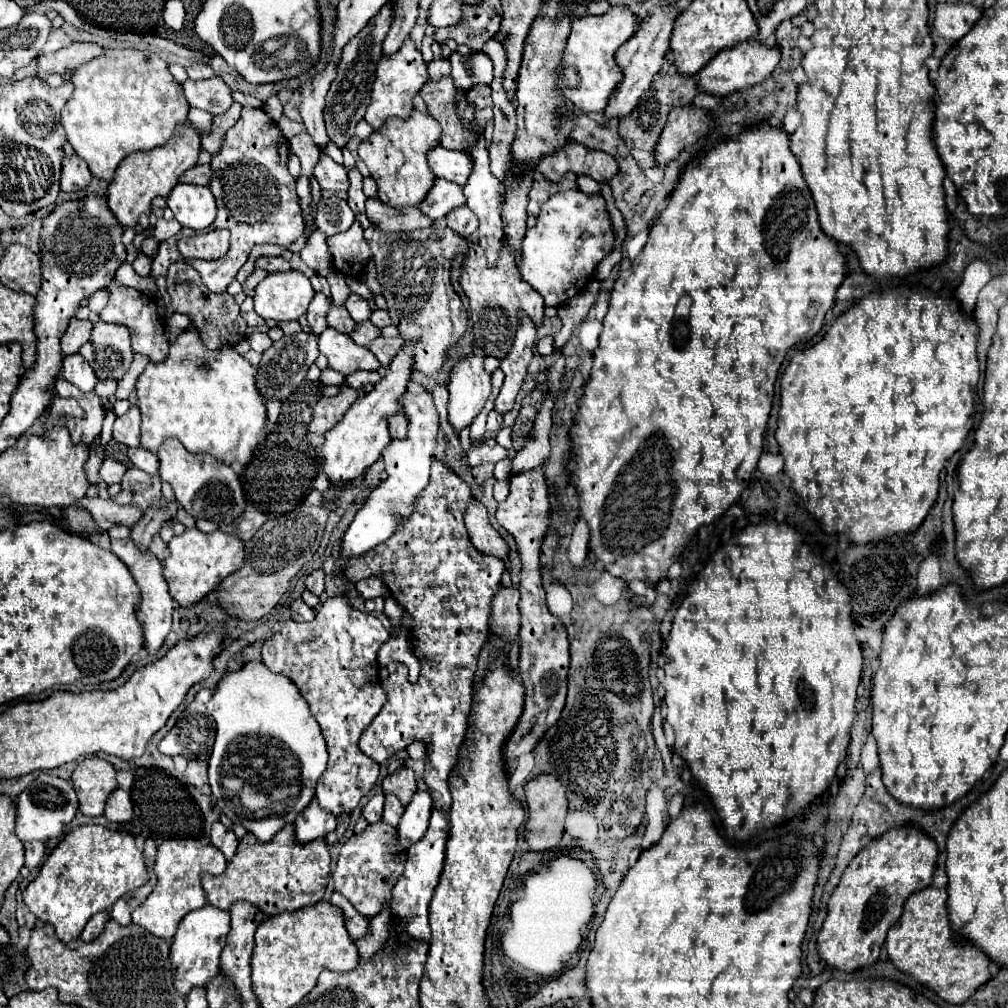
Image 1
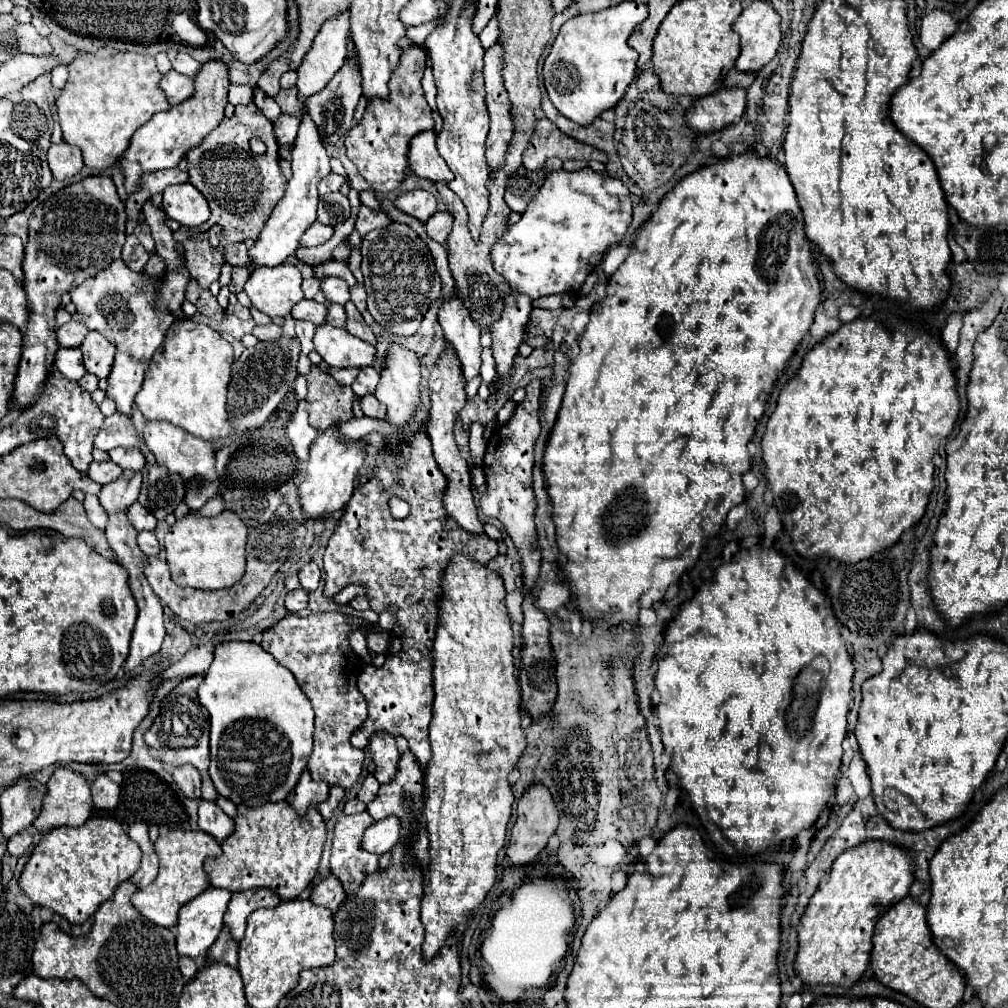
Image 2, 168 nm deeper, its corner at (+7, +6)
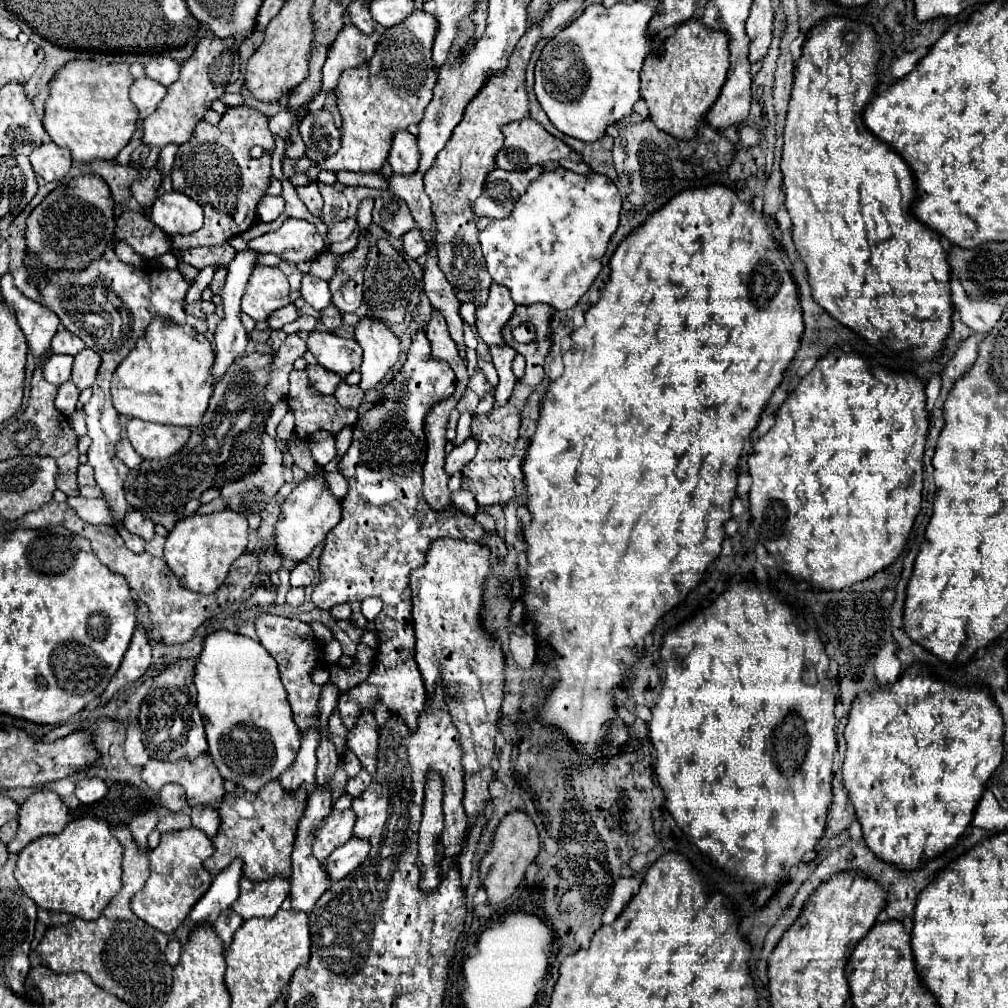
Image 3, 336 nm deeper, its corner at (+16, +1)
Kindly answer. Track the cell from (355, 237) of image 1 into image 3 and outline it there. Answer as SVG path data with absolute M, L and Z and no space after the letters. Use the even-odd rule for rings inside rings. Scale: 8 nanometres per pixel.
M290 218L276 232L266 232L260 238L250 240L248 248L260 250L260 254L272 252L290 264L298 264L322 254L324 238L318 234L314 224Z

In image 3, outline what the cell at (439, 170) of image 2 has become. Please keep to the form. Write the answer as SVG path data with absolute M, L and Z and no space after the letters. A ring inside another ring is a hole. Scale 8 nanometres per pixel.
M398 130L392 138L392 148L388 152L388 162L394 174L412 174L418 170L420 150L416 138L408 130Z

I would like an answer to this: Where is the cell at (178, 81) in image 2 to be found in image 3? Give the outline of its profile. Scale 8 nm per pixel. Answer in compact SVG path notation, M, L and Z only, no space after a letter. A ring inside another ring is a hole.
M138 78L132 82L130 100L132 100L132 104L136 104L140 120L150 116L164 96L166 96L166 88L162 84L158 84L156 80Z

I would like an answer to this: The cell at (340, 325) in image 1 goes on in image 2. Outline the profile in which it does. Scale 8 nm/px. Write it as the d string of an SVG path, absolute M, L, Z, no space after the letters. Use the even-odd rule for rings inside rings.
M303 299L299 301L291 315L295 319L305 319L305 321L311 321L313 325L323 325L325 323L325 317L327 317L327 305L315 301L315 299Z

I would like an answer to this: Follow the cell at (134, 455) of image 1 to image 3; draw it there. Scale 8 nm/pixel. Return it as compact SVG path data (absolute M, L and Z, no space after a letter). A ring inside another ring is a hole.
M122 438L122 440L116 444L116 456L118 456L128 468L136 468L136 466L142 462L140 454L136 454L136 450L134 450L132 444L128 442L128 438Z

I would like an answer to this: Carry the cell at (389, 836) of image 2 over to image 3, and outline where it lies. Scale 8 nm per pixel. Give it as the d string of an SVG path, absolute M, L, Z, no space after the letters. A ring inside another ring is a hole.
M352 838L348 840L344 846L336 848L328 862L324 862L324 870L328 874L330 880L340 880L344 878L348 872L352 872L366 856L368 856L368 848L370 844L366 840L360 838Z

